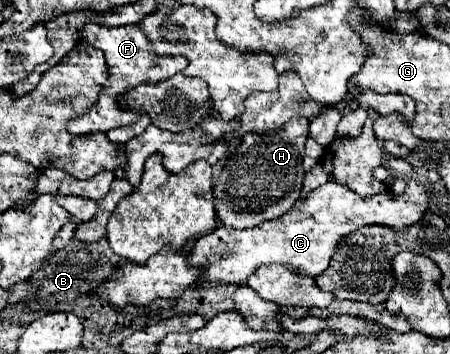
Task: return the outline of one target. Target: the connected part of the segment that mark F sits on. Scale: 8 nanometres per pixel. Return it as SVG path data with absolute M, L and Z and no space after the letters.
M90 22L90 24L86 24L82 28L82 40L88 42L90 46L94 46L94 48L100 48L104 52L110 74L138 74L138 76L142 74L142 78L154 76L156 82L160 82L160 80L166 80L166 78L182 72L188 66L186 58L158 56L152 50L146 34L136 24L120 26L120 28L108 28L108 26L100 26L100 24Z

